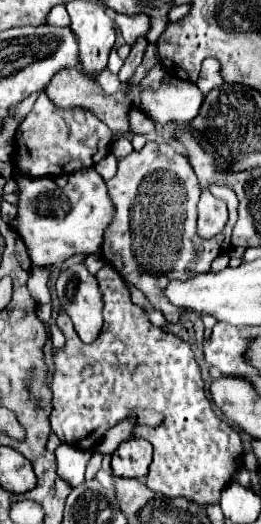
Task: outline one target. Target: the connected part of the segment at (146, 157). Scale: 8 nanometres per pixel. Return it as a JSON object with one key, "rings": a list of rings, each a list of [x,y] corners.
{"rings":[[[147,141],[141,151],[133,151],[119,161],[117,173],[107,181],[107,187],[115,203],[115,219],[101,247],[103,259],[111,263],[131,287],[139,289],[151,307],[161,311],[169,323],[177,323],[185,311],[171,305],[165,297],[165,287],[171,281],[187,281],[207,273],[211,261],[231,247],[231,231],[237,223],[239,209],[235,191],[231,189],[227,227],[219,235],[203,239],[197,235],[199,183],[187,157],[173,145]]]}

